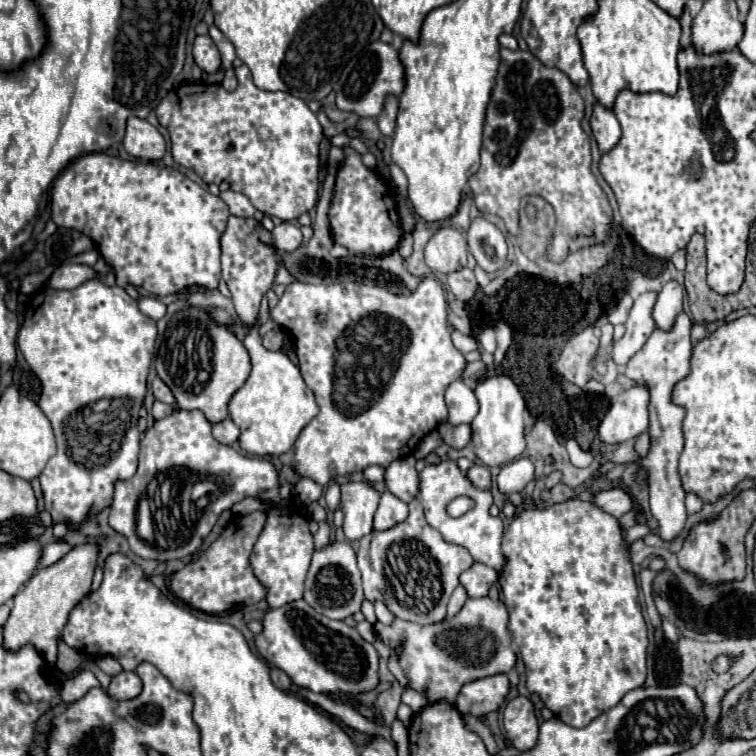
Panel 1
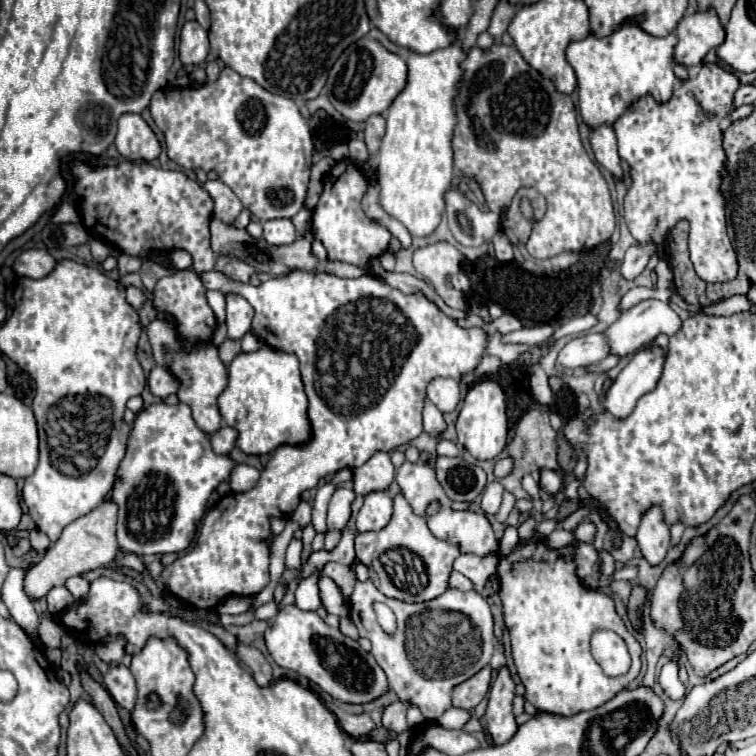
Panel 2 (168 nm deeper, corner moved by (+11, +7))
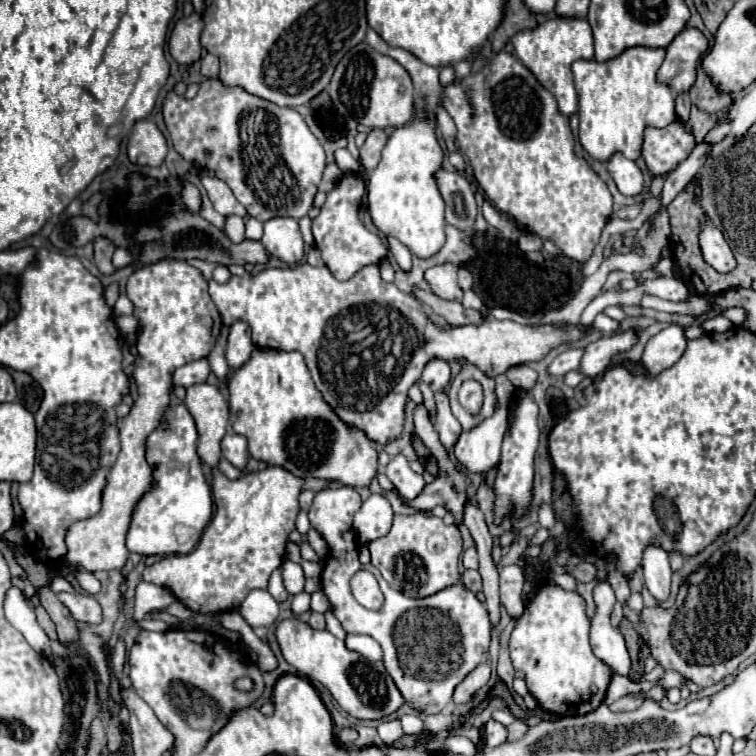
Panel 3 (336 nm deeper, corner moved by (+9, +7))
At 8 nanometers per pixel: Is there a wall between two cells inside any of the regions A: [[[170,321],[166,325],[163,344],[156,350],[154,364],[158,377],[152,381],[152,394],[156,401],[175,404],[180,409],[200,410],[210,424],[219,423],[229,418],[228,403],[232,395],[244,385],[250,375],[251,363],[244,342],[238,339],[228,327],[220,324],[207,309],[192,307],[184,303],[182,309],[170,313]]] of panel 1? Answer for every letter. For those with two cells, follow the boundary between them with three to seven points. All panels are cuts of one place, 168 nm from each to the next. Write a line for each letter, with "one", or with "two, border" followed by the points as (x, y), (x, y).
A: two, border (157, 377), (171, 391), (175, 403)

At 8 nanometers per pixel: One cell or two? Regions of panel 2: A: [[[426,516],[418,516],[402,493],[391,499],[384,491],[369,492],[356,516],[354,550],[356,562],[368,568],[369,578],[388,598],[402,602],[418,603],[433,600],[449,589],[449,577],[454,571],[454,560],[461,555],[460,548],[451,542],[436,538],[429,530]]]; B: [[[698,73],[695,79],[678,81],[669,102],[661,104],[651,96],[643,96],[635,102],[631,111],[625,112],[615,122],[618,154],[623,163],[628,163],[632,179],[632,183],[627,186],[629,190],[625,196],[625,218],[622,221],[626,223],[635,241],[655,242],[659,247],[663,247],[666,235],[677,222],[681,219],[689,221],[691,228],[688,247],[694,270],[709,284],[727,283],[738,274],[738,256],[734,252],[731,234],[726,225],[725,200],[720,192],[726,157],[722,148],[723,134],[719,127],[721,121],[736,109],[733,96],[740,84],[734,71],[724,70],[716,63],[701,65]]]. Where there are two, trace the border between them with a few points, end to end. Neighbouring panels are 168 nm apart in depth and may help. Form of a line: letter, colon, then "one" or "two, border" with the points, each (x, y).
A: two, border (395, 499), (390, 519), (382, 528), (356, 533)
B: one

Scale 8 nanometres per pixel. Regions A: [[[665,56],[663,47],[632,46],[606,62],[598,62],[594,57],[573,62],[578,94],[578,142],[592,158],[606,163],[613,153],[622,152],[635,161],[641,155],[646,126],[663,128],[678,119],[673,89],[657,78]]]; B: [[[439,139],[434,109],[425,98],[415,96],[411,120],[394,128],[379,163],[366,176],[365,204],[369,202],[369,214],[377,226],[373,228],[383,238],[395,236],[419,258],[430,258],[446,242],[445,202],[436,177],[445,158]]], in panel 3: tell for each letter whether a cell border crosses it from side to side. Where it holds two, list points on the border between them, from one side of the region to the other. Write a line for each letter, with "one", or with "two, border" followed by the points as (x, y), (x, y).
A: one
B: one

